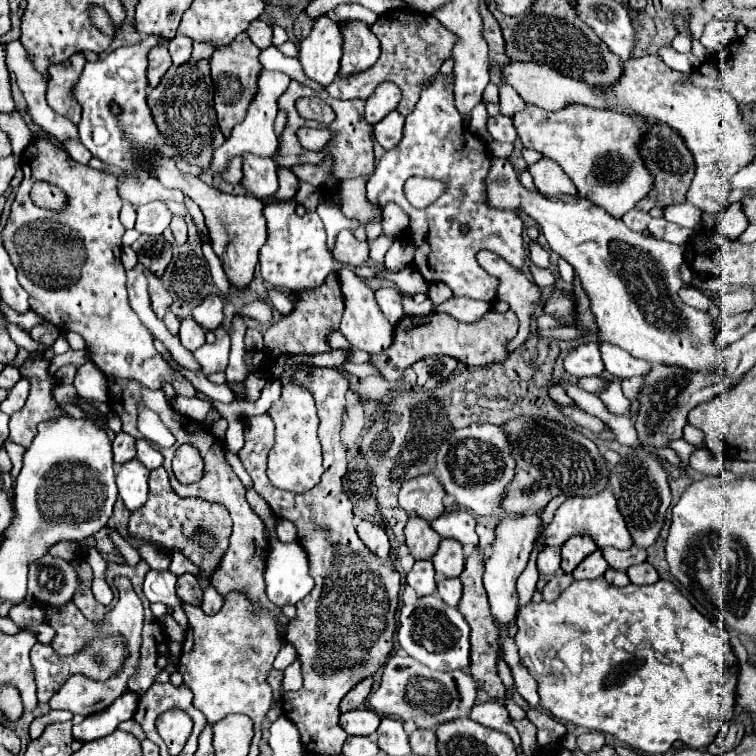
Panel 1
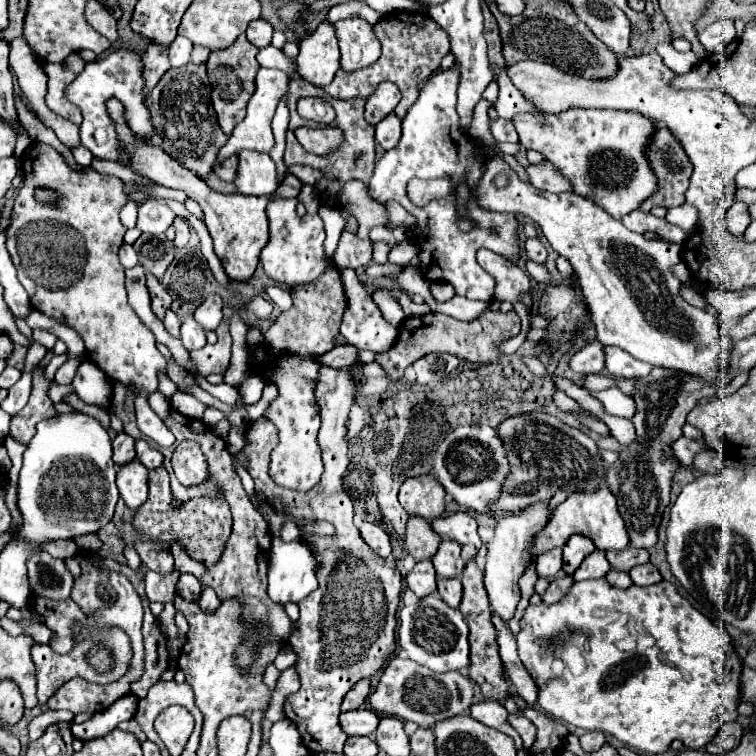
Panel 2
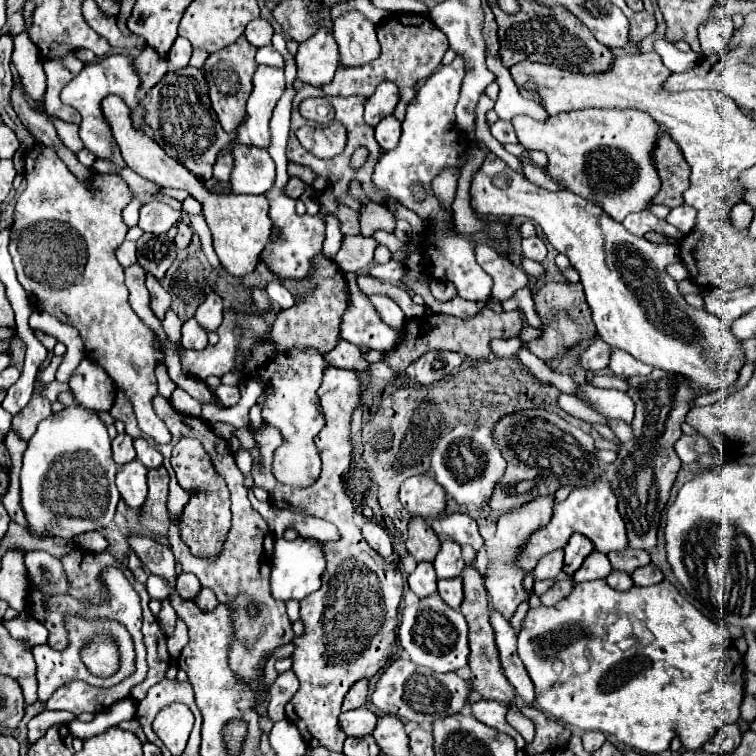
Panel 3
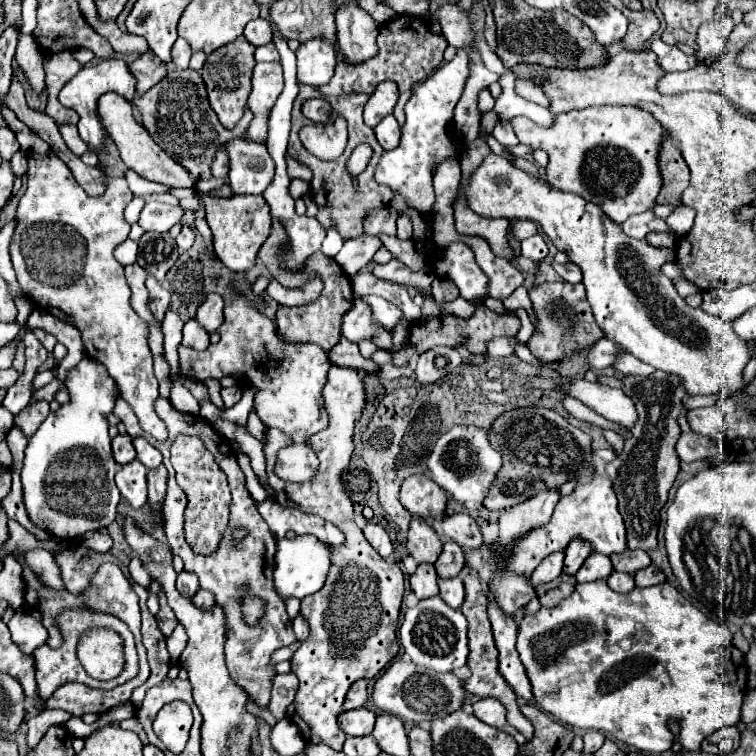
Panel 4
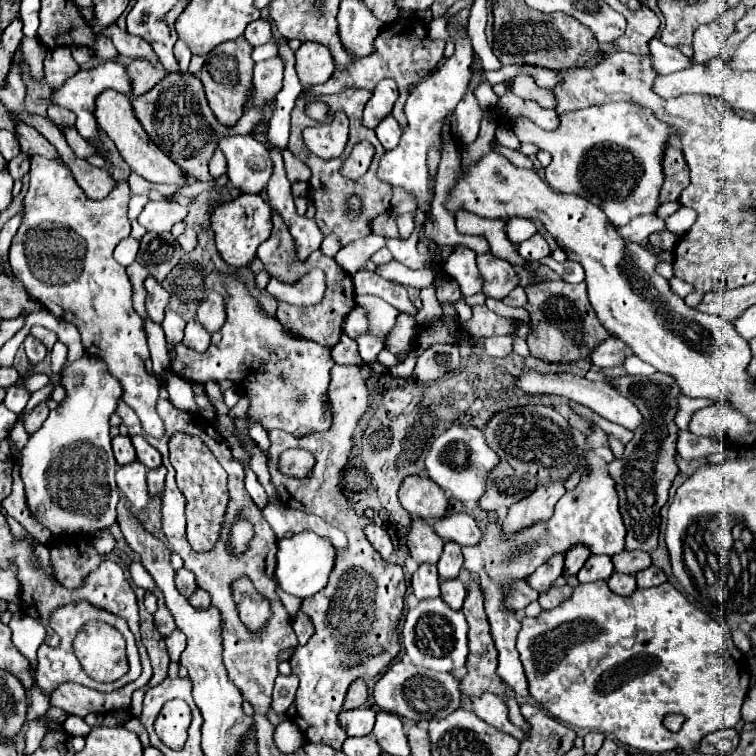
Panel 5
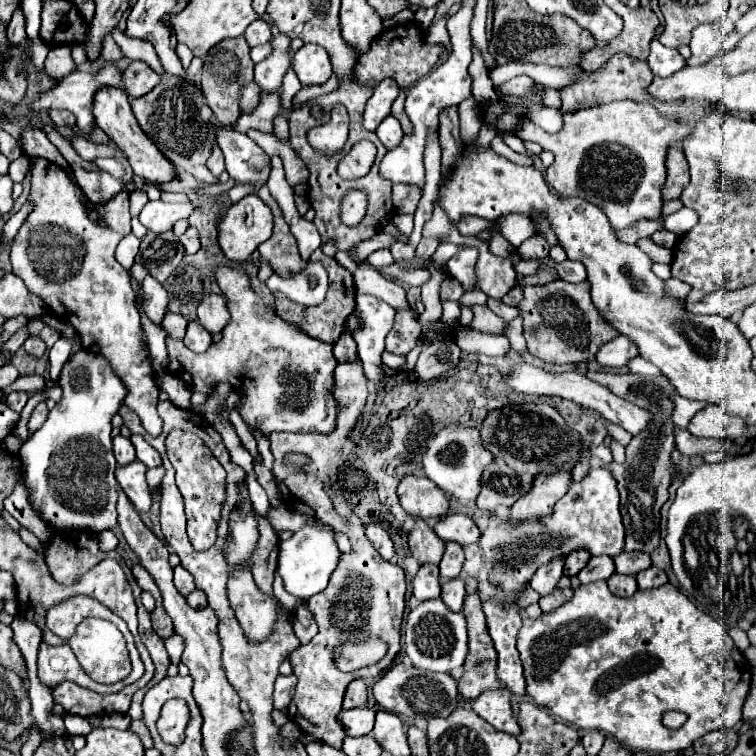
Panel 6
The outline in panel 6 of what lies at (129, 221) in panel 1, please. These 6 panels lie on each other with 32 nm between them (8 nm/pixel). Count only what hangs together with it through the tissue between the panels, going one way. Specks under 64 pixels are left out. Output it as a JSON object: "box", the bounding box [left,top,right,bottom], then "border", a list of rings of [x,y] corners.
{"box":[130,190,148,212],"border":[[[142,190],[132,192],[132,194],[130,194],[130,212],[140,212],[146,202],[148,202],[146,192],[142,192]]]}

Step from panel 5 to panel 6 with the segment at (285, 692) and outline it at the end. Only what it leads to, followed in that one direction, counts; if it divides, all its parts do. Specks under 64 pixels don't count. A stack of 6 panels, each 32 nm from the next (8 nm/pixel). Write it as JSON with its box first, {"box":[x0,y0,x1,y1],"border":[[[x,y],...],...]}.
{"box":[274,674,296,710],"border":[[[280,674],[276,678],[276,686],[274,686],[274,708],[276,710],[282,710],[290,704],[294,688],[296,688],[296,676],[294,674],[290,674],[290,676]]]}

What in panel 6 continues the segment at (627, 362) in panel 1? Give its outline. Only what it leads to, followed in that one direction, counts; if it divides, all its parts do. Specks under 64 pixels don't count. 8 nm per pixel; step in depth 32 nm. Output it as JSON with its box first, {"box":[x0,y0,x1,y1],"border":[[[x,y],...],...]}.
{"box":[628,356,662,376],"border":[[[636,356],[628,362],[628,370],[632,374],[642,374],[642,376],[662,376],[662,372],[654,364],[650,364],[648,360],[644,360],[640,356]]]}

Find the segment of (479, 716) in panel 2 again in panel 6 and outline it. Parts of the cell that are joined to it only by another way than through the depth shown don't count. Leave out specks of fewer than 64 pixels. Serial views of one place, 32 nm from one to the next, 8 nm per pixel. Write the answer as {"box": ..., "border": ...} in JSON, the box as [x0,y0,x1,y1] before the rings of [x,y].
{"box":[472,688,518,736],"border":[[[506,688],[482,692],[472,702],[472,710],[478,716],[482,716],[488,724],[492,724],[496,730],[502,730],[502,732],[516,736],[518,728],[516,728],[516,720],[514,720],[514,714],[512,714],[510,692]]]}

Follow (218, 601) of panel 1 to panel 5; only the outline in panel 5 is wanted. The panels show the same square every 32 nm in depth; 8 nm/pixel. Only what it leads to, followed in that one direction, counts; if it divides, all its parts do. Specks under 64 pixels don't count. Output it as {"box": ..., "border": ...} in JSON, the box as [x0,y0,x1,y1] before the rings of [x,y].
{"box":[188,590,210,608],"border":[[[196,590],[196,592],[188,598],[188,602],[190,602],[194,608],[208,608],[208,606],[210,606],[210,596],[208,596],[208,592],[204,592],[204,590]]]}

